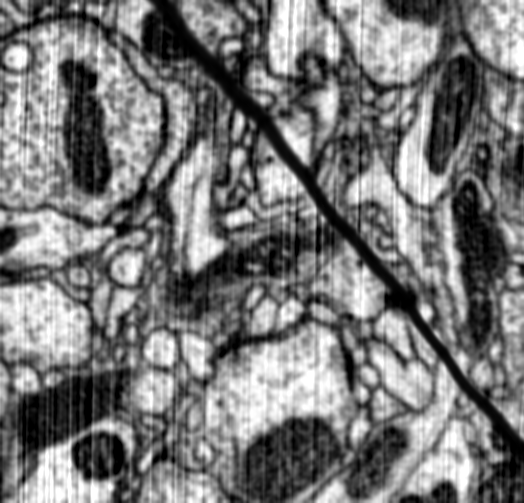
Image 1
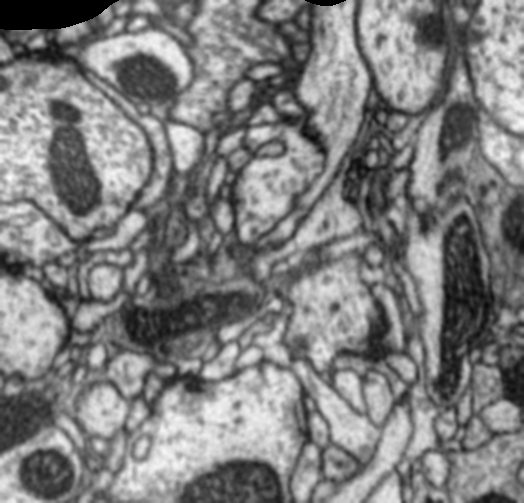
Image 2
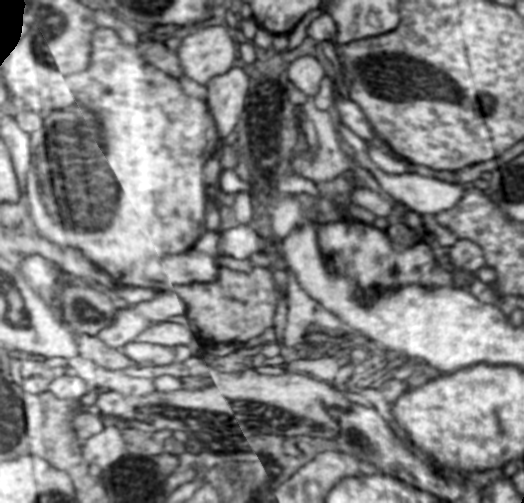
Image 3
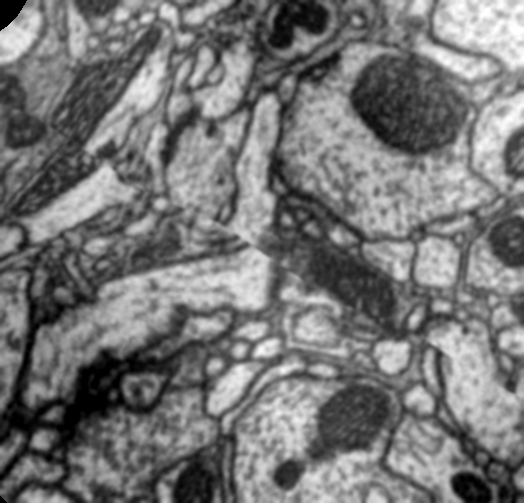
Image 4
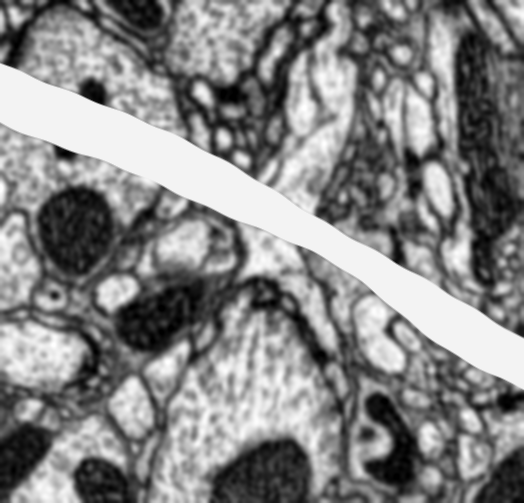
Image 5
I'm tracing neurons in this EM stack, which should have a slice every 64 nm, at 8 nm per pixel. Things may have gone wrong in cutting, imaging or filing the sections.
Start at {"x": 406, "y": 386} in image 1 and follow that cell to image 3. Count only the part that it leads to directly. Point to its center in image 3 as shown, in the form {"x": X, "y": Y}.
{"x": 126, "y": 325}

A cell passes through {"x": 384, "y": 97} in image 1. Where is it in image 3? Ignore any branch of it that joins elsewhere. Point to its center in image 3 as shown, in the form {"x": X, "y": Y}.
{"x": 392, "y": 389}

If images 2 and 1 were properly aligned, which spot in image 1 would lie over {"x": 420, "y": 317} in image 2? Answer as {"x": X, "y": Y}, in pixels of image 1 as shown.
{"x": 433, "y": 261}

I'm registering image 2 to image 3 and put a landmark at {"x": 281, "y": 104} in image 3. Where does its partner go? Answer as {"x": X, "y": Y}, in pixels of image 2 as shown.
{"x": 138, "y": 306}

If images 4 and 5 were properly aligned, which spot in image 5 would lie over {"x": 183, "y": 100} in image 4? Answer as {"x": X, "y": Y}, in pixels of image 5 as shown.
{"x": 415, "y": 264}

